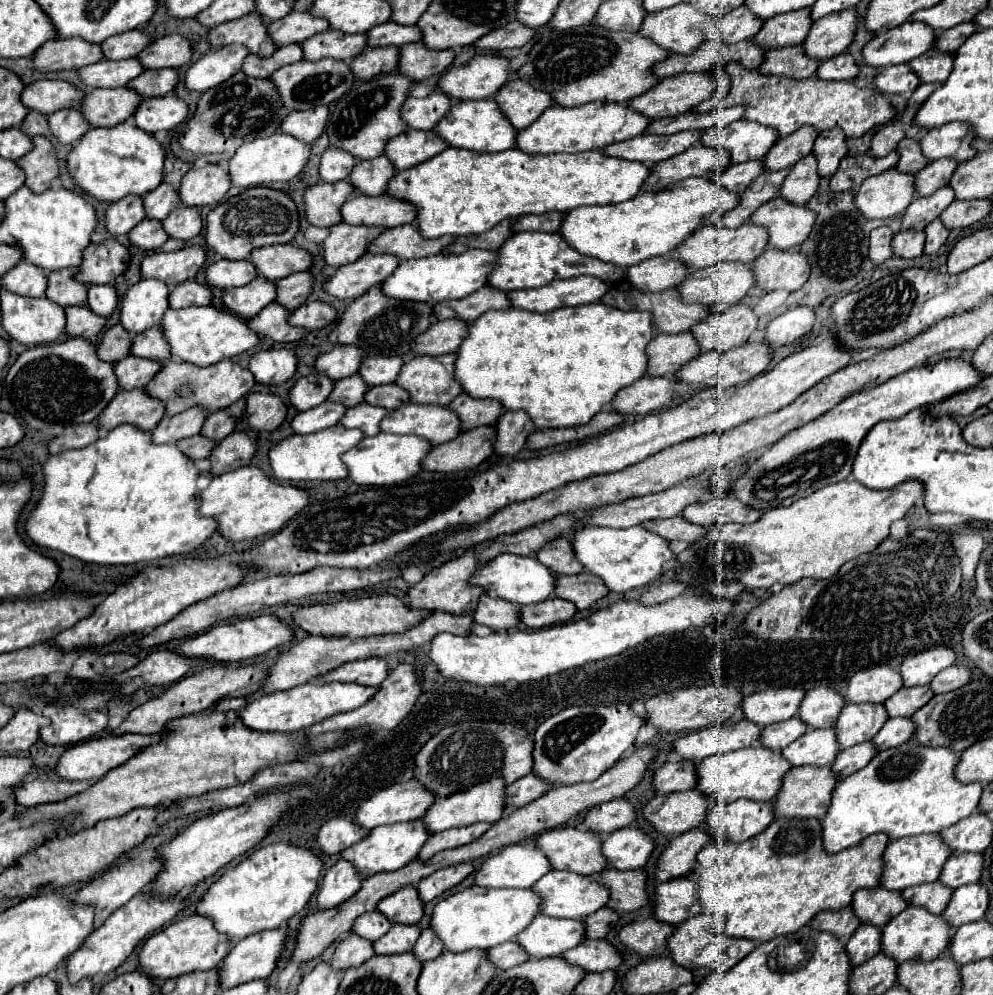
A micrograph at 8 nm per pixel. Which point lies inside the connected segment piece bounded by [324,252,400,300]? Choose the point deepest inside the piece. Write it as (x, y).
(349, 282)

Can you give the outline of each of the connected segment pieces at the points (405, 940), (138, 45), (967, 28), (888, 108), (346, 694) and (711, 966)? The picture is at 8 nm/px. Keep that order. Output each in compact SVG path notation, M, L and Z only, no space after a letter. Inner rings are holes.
M394 924L386 936L374 942L376 954L402 954L410 952L420 936L422 928L418 924Z
M130 30L124 34L116 34L108 40L102 42L102 52L104 58L108 60L124 60L124 58L134 58L142 52L142 48L150 46L152 38L142 32L142 30Z
M974 22L958 24L956 28L950 28L948 32L940 32L938 38L936 38L934 48L944 50L944 52L956 52L968 40L968 36L972 36L974 32L976 32Z
M728 64L732 90L726 98L718 100L716 96L704 100L696 112L708 112L716 108L726 106L746 106L746 120L760 122L764 126L772 126L780 132L780 136L788 136L796 132L800 126L814 126L818 132L830 130L834 126L842 128L848 138L860 138L868 130L876 126L888 124L896 116L896 108L890 104L890 100L876 92L874 88L858 88L852 82L842 80L820 80L818 76L804 78L804 80L792 80L784 76L764 76L758 70L746 70L740 68L740 64Z
M308 682L290 690L274 692L274 694L264 694L252 700L246 708L238 712L238 718L242 724L250 730L262 730L262 732L298 732L298 730L308 730L312 724L334 716L338 712L348 712L356 710L362 704L366 704L378 688L370 686L360 686L360 684L342 684L342 682L332 682L332 684L318 684L318 682Z
M708 914L694 916L688 922L678 924L676 926L676 932L668 940L668 946L670 946L670 952L672 952L674 962L678 962L680 966L684 966L688 970L706 968L706 970L710 971L726 972L740 958L746 958L756 948L756 944L752 940L746 940L746 938L730 938L730 936L726 938L724 934L710 932L710 928L714 928L714 920Z

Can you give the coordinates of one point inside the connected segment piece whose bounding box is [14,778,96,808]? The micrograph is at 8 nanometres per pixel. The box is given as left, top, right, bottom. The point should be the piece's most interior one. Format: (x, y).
(29, 794)

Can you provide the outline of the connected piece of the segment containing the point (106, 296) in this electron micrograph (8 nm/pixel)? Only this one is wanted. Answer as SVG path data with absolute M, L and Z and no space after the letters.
M104 284L90 286L86 306L90 306L90 310L100 316L110 316L118 306L118 290L110 284L108 286L104 286Z

